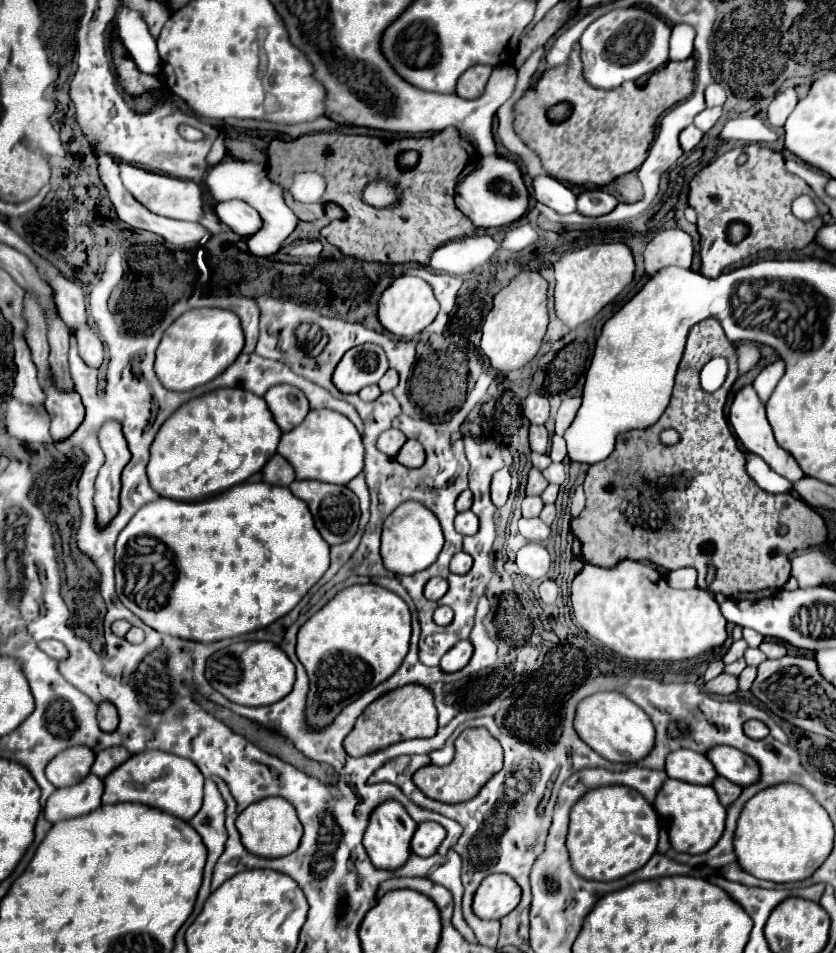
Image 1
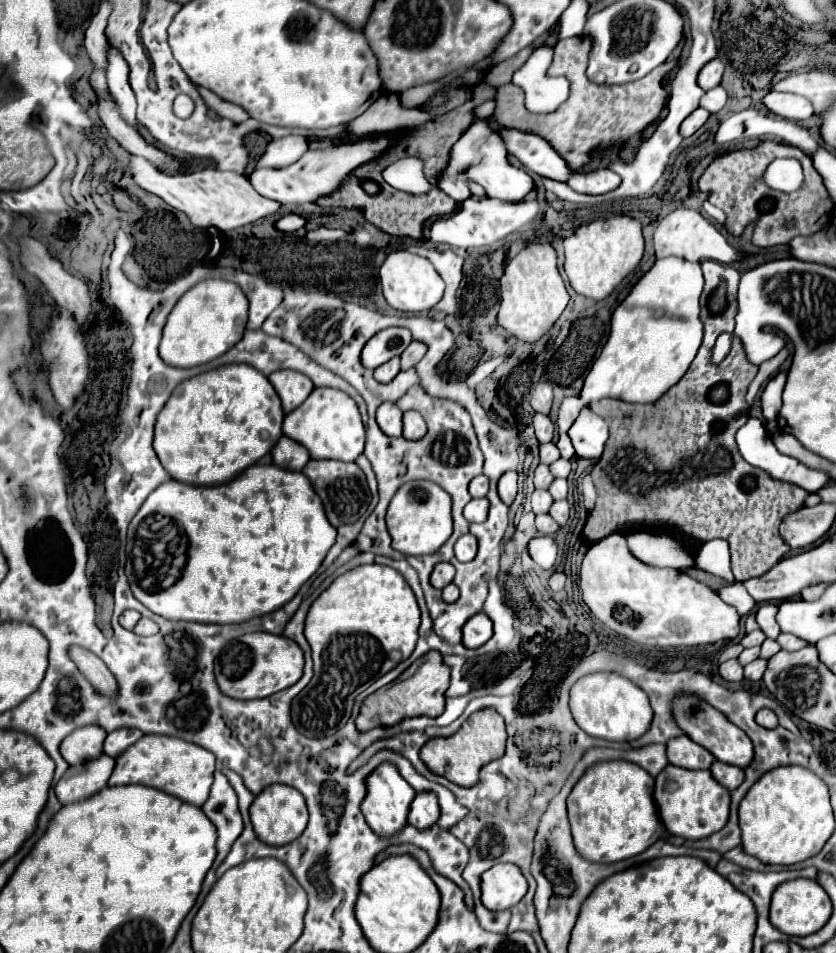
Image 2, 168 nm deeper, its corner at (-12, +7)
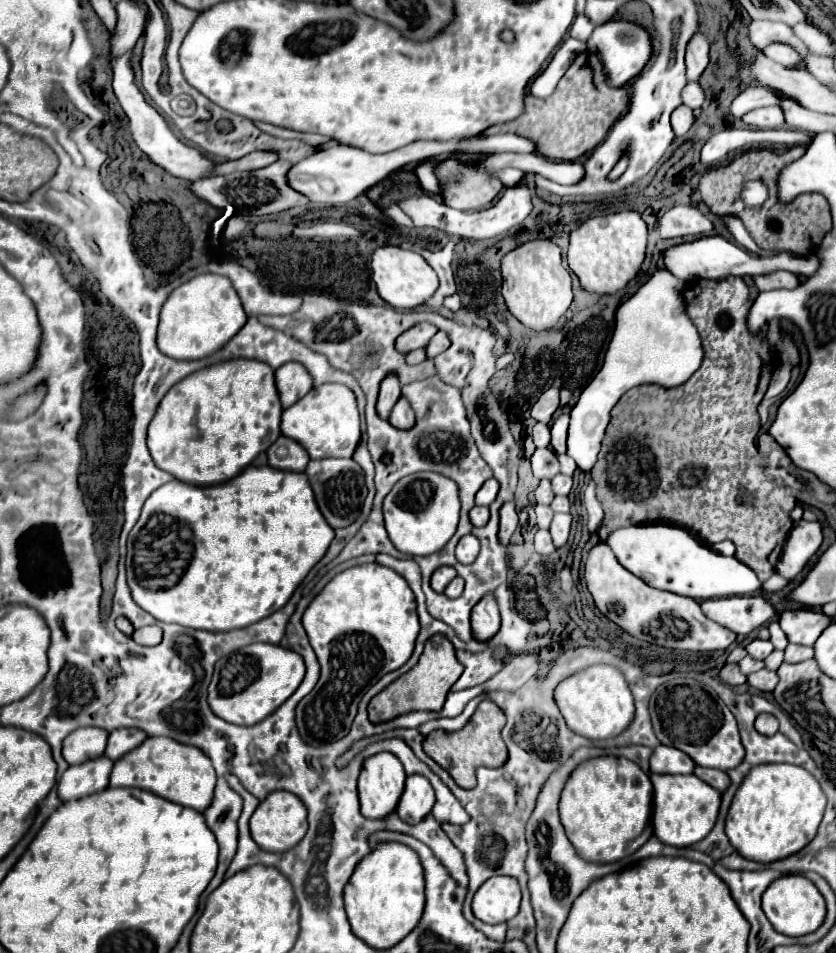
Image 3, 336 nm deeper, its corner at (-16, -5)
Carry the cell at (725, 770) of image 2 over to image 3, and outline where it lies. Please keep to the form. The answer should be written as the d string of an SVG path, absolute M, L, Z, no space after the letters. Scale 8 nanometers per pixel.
M696 767L694 769L694 775L700 777L704 783L708 783L710 787L718 789L718 791L724 791L728 785L730 785L730 779L724 771L720 769L708 769L708 767Z

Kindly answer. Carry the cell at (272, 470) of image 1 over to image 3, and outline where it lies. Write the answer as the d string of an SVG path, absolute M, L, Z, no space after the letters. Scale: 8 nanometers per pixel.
M280 435L276 439L276 443L272 443L272 447L268 447L266 457L268 457L268 465L272 465L276 469L284 469L284 471L304 471L308 459L310 459L298 441L284 437L284 435Z

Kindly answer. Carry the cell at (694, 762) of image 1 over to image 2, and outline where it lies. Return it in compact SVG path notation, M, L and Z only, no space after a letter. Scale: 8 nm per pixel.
M682 735L676 739L670 739L666 745L668 761L682 769L710 769L716 757L706 751L702 745L694 743L690 737Z

